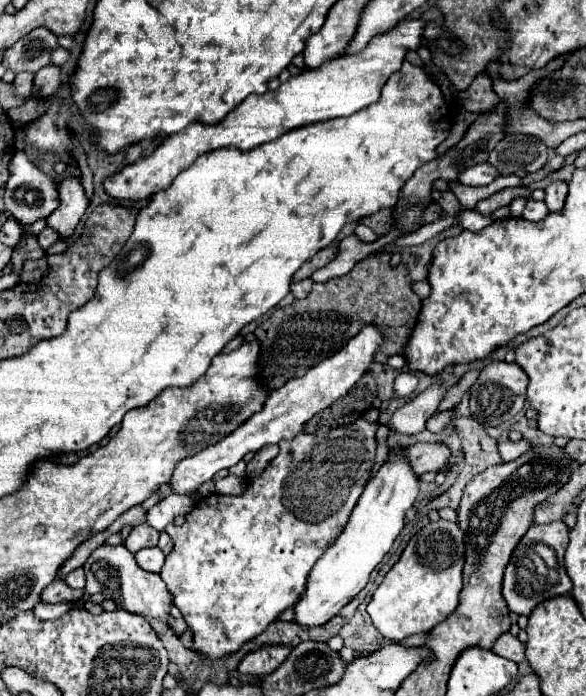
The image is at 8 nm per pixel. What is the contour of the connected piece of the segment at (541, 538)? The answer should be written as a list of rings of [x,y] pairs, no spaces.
[[[551,522],[551,524],[533,524],[527,534],[521,538],[521,544],[545,544],[555,552],[557,562],[563,562],[565,548],[569,544],[569,530],[565,522]]]

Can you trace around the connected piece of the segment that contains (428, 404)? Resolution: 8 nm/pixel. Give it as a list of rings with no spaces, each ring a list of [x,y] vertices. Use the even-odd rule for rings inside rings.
[[[441,384],[429,386],[423,394],[401,406],[389,420],[389,430],[395,434],[419,434],[425,430],[425,422],[437,410],[439,402],[445,396]]]

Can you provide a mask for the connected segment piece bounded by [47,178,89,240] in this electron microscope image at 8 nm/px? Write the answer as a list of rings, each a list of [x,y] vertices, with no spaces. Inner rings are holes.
[[[77,178],[63,180],[59,184],[59,192],[61,192],[61,206],[49,216],[47,226],[53,228],[55,232],[59,232],[59,238],[65,240],[75,232],[89,202],[87,202],[83,186]]]

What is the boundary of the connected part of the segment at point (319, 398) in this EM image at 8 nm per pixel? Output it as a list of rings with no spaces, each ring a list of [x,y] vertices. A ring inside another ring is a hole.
[[[365,326],[355,338],[349,340],[349,344],[341,352],[323,360],[321,364],[311,368],[305,376],[293,378],[283,388],[273,390],[273,394],[267,396],[261,412],[255,412],[249,420],[245,420],[245,424],[241,424],[241,428],[233,430],[229,436],[225,436],[217,444],[201,450],[193,458],[185,458],[177,464],[173,478],[171,478],[171,488],[175,490],[175,494],[195,492],[197,486],[211,480],[215,472],[219,472],[223,468],[231,468],[239,460],[243,460],[243,456],[247,452],[259,452],[263,446],[277,444],[281,440],[289,440],[289,438],[297,436],[313,414],[331,406],[335,400],[343,398],[349,392],[349,388],[367,372],[369,364],[373,362],[373,352],[379,348],[381,342],[383,342],[383,336],[381,336],[379,328]]]

